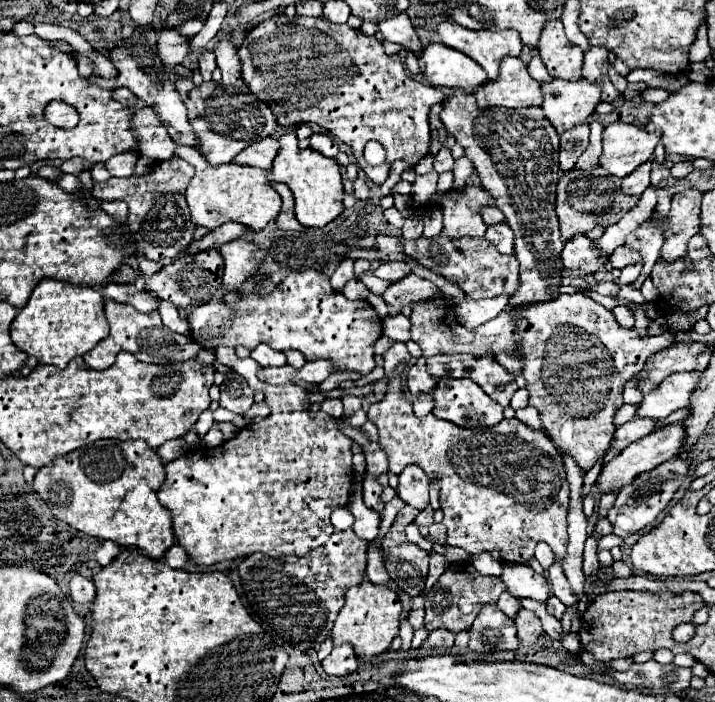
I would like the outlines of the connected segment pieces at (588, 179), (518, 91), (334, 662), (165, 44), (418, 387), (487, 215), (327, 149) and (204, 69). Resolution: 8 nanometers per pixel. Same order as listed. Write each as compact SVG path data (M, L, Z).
M596 167L592 171L582 171L582 169L572 169L562 175L558 183L558 197L556 197L556 213L560 219L560 231L564 241L572 239L574 235L586 235L594 227L606 229L608 225L614 225L628 209L636 205L634 197L624 195L620 189L618 177L610 175L606 169Z
M506 57L500 65L500 77L476 91L478 105L484 107L542 107L540 83L528 75L526 63L518 57Z
M344 643L340 647L334 647L332 653L322 661L322 669L330 677L350 675L358 669L358 665L360 665L360 661L356 659L356 653L354 653L352 645L348 645L348 643Z
M160 31L158 33L158 55L166 69L182 63L184 57L190 53L190 37L182 35L180 31Z
M420 357L410 367L410 373L408 373L408 389L410 389L412 397L418 397L420 393L428 393L430 395L434 387L436 387L436 379L430 377L426 367L426 359Z
M484 207L482 217L488 225L496 225L496 223L506 223L506 217L496 209L496 207Z
M314 133L310 137L310 149L322 153L324 157L336 157L338 155L338 145L328 135L320 135L320 133Z
M204 51L198 57L198 69L200 69L204 81L210 81L212 79L212 71L216 69L216 61L214 61L214 53L212 51Z

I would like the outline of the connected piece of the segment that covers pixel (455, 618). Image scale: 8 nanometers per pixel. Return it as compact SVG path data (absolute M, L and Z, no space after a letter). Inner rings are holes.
M470 563L450 565L446 573L436 581L432 591L424 595L426 599L426 629L448 629L450 633L460 633L470 629L472 621L480 613L482 605L496 605L500 593L504 593L504 583L498 577L480 575Z

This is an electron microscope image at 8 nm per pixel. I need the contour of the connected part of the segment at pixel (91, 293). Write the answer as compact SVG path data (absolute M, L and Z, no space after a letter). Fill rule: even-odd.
M42 279L32 291L26 307L22 307L16 319L12 321L10 335L16 347L28 353L30 357L36 357L38 363L48 363L48 365L56 365L58 369L64 369L72 357L88 353L100 339L108 337L108 321L104 317L104 297L94 287L86 287L86 285L78 287L58 279Z

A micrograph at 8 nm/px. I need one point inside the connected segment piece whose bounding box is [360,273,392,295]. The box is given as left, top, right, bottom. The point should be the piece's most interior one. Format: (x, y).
(378, 286)

